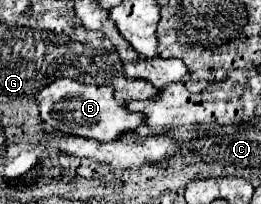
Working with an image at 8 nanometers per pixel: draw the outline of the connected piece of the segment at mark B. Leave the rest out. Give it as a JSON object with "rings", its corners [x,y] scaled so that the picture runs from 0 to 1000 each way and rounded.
{"rings":[[[226,382],[142,461],[149,539],[165,598],[218,647],[356,676],[387,696],[425,696],[479,647],[517,647],[525,618],[556,598],[548,559],[517,559],[479,529],[464,490],[441,490],[441,441],[425,422],[341,422],[287,402],[272,382]]]}

